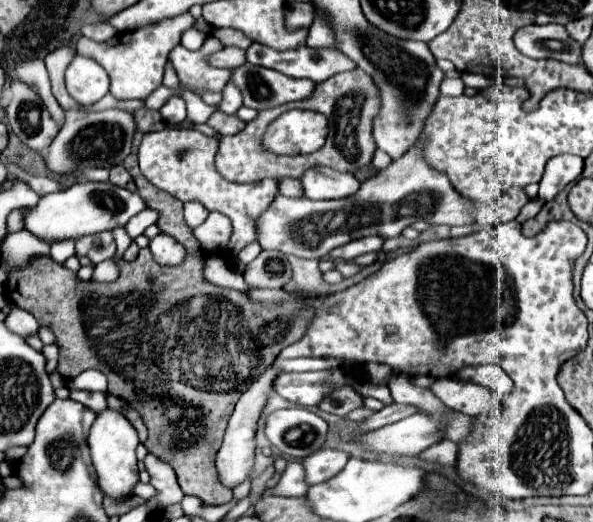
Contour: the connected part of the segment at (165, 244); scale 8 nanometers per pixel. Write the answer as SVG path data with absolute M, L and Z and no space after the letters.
M156 235L154 239L150 239L150 245L148 249L152 251L152 257L158 265L176 265L176 263L182 263L184 259L184 247L172 239L170 235Z

